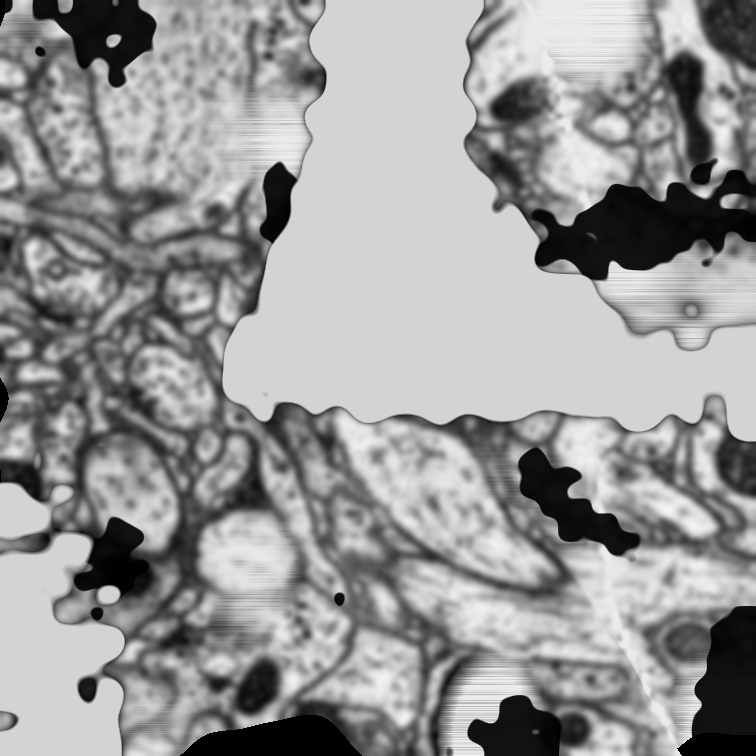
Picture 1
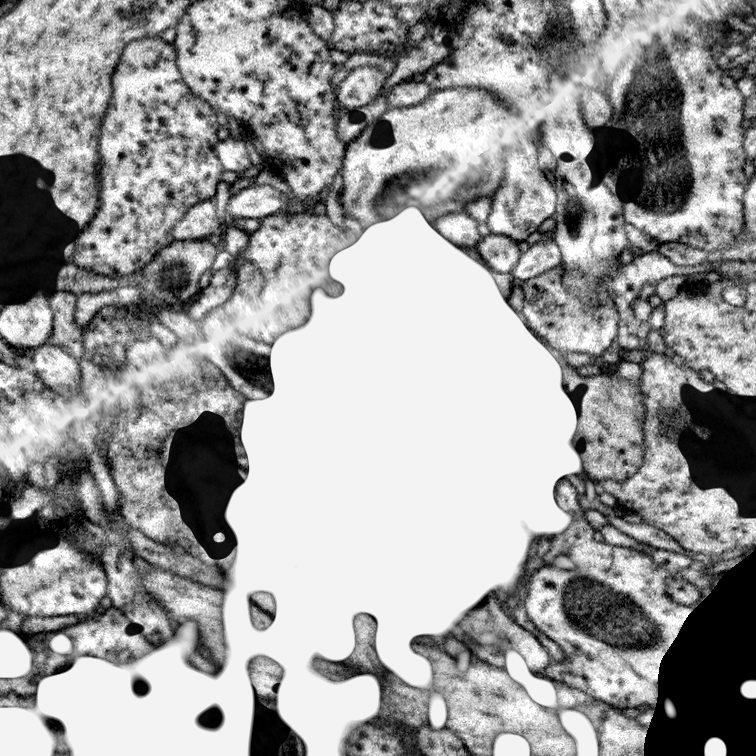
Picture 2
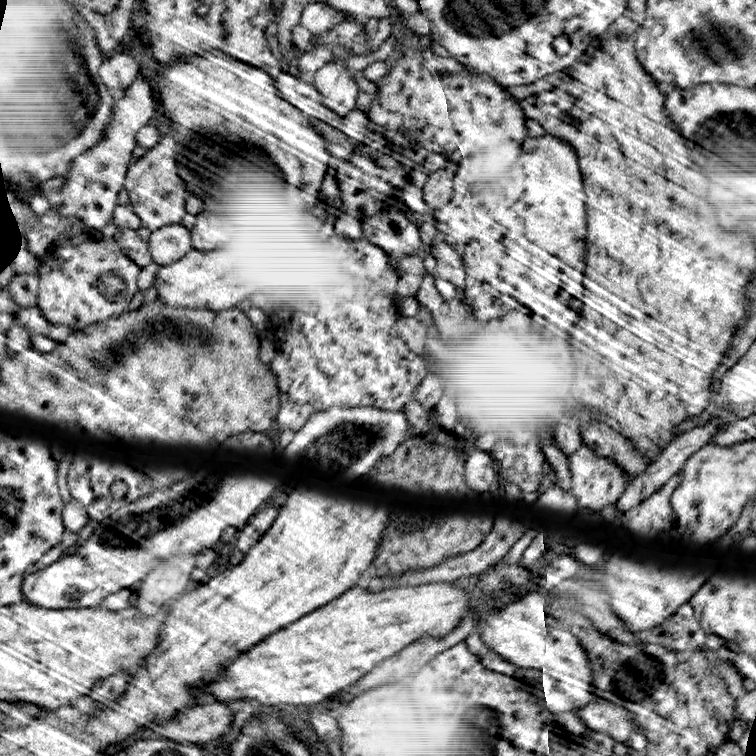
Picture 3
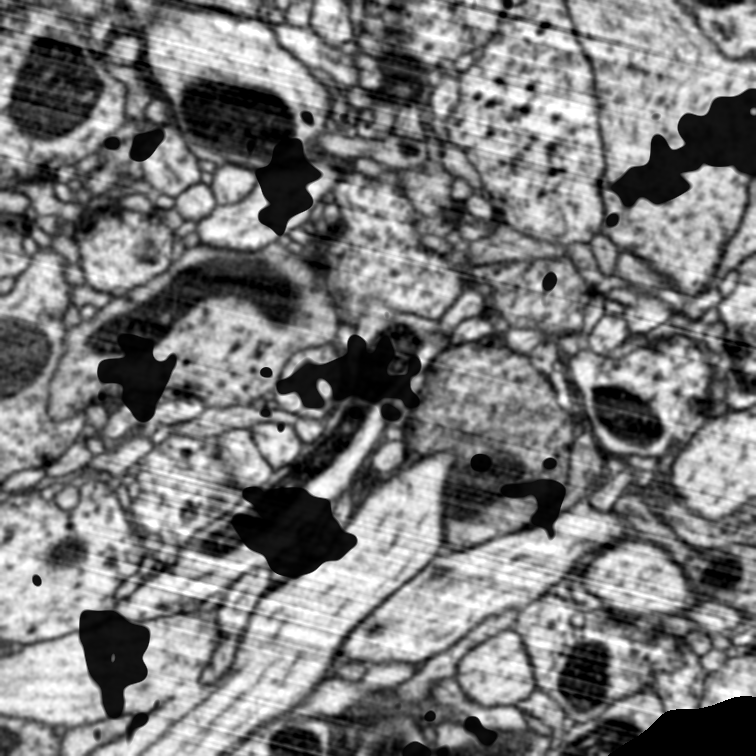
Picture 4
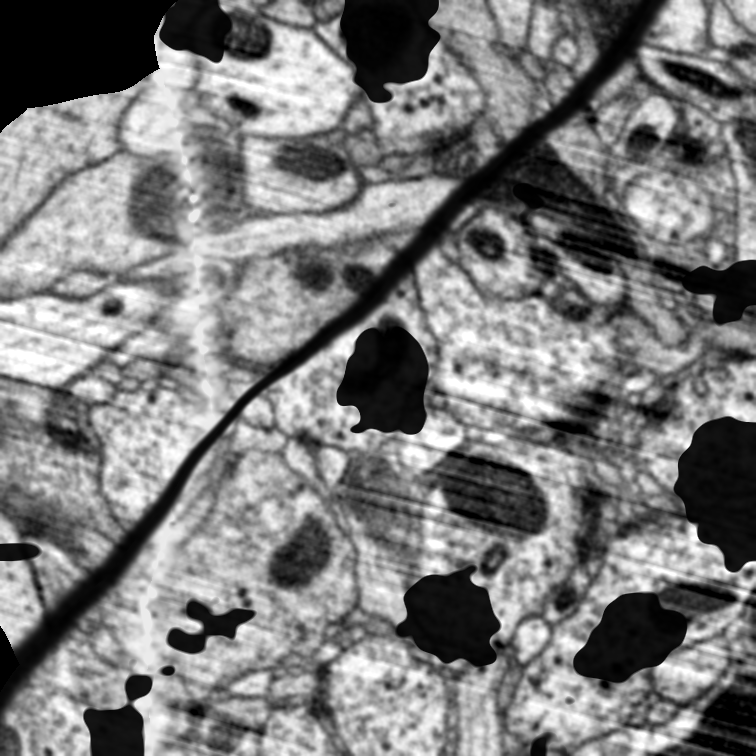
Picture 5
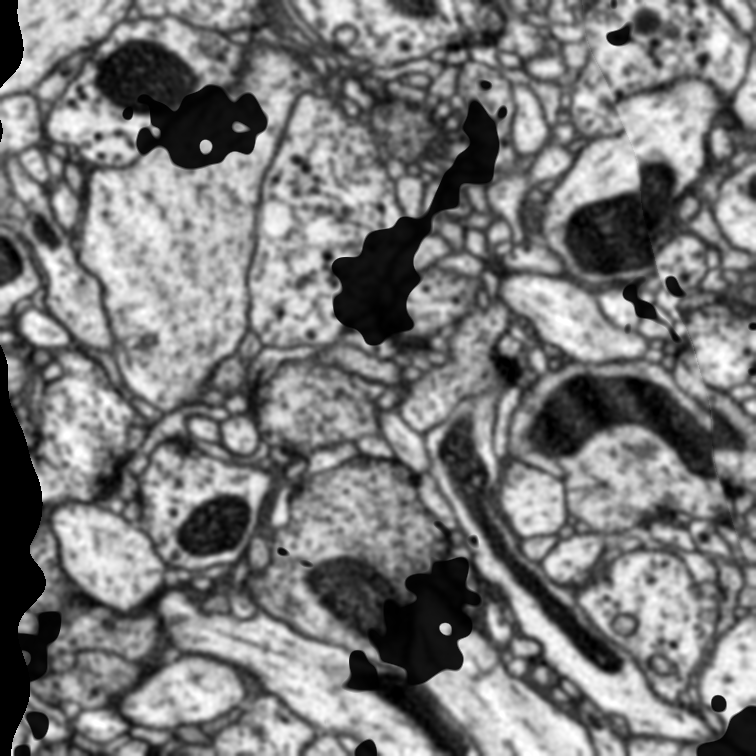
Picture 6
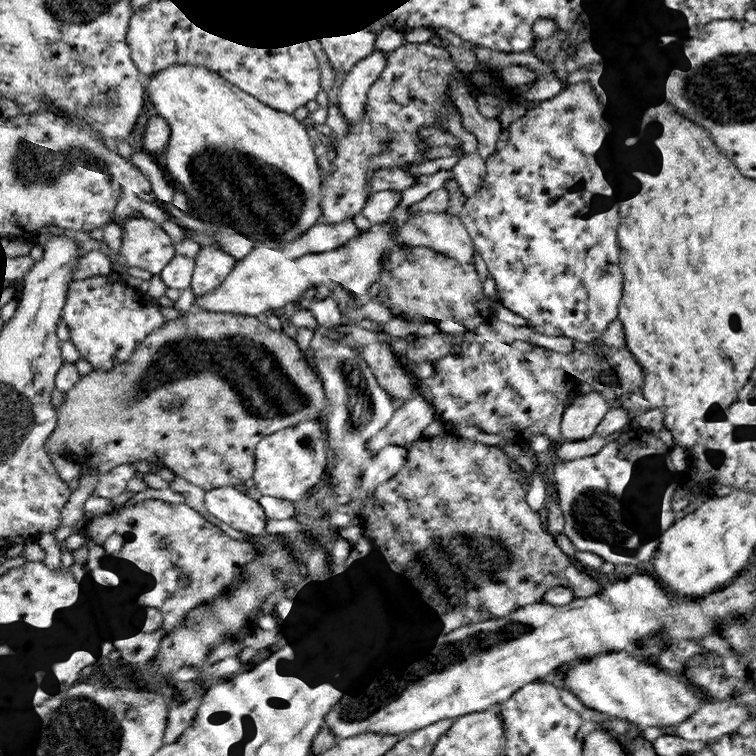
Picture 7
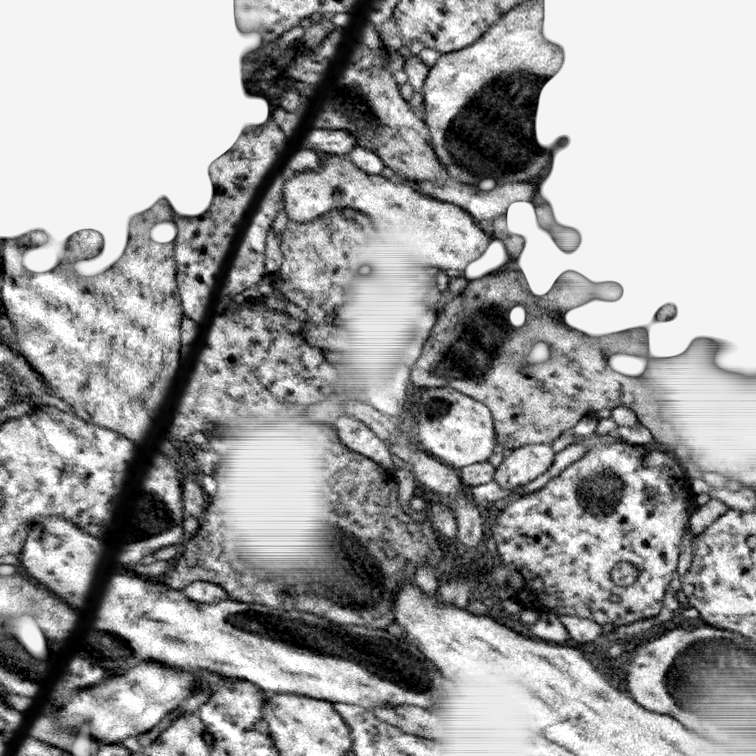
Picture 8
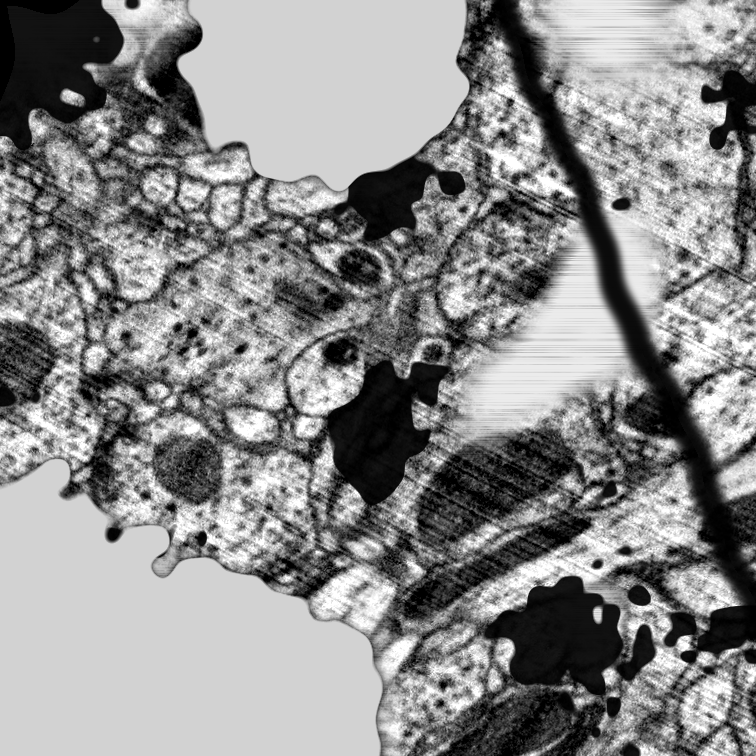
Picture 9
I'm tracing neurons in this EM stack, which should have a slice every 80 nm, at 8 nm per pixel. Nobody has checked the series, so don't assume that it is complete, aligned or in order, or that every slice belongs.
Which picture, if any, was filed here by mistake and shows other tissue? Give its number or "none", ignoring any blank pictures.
5

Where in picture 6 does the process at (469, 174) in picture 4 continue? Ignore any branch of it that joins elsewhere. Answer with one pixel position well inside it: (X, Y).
(425, 250)

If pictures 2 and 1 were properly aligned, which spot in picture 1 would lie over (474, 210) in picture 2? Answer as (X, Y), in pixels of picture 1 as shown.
(581, 88)

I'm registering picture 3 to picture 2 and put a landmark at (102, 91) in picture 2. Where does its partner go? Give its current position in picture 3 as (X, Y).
(588, 212)

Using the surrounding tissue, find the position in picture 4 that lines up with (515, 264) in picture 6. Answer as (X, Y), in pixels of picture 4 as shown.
(338, 146)

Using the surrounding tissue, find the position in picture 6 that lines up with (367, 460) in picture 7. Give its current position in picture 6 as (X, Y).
(452, 491)

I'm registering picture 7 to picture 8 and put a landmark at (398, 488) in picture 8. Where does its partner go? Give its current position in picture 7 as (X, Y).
(358, 513)

